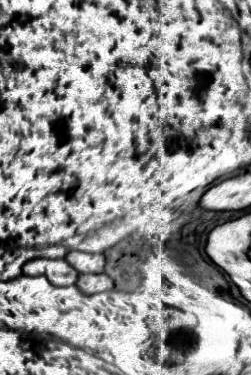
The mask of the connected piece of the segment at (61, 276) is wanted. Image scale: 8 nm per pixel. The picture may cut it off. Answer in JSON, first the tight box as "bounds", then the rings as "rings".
{"bounds":[22,259,78,285],"rings":[[[34,259],[22,267],[24,275],[44,275],[54,285],[74,285],[78,271],[64,259]]]}

